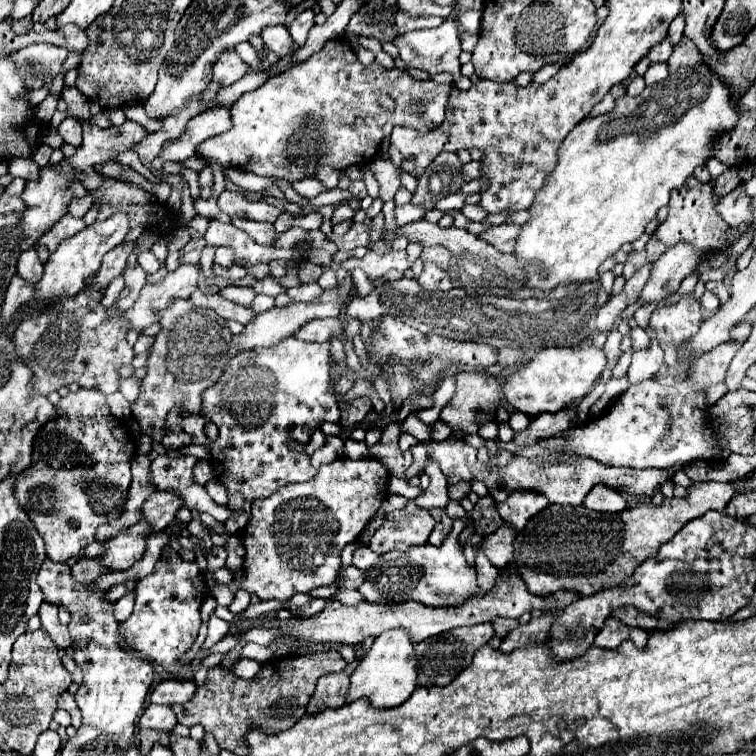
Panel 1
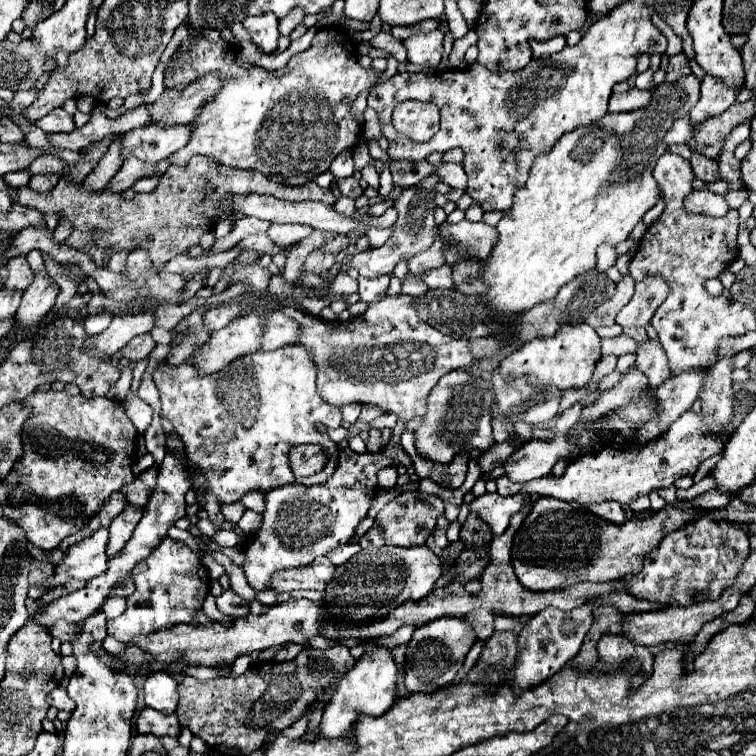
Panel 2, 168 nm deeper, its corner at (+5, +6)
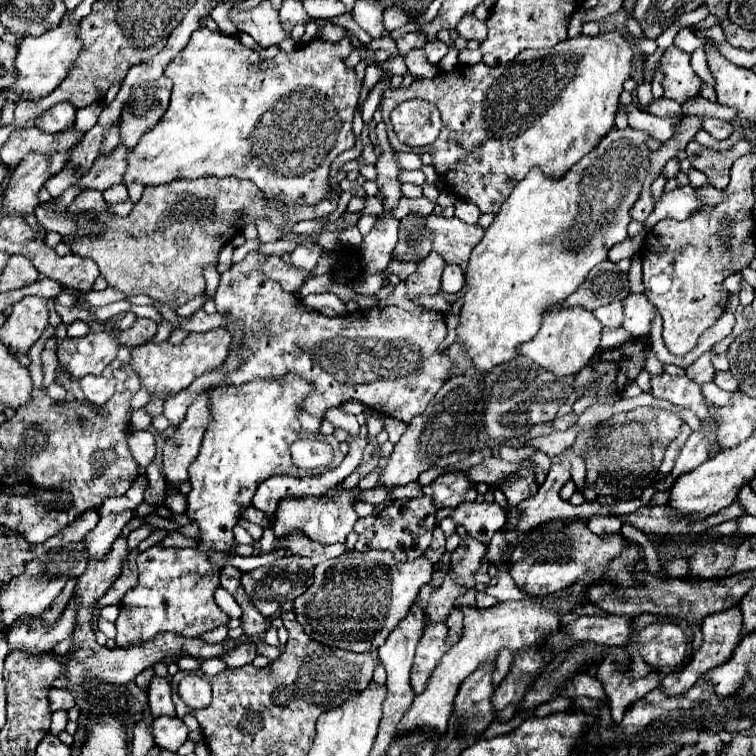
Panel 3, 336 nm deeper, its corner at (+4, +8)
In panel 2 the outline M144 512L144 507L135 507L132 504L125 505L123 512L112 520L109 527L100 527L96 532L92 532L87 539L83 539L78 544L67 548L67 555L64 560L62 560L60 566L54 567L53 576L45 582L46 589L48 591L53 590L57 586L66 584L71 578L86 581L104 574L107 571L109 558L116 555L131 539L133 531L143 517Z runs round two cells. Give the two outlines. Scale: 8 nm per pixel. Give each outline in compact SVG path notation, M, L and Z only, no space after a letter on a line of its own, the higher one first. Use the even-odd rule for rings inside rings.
M125 505L123 512L112 520L109 529L108 556L113 557L131 539L133 531L145 512L144 507Z
M100 527L96 532L66 549L67 555L58 567L54 567L53 576L45 582L48 591L66 584L71 578L91 580L107 571L109 529Z

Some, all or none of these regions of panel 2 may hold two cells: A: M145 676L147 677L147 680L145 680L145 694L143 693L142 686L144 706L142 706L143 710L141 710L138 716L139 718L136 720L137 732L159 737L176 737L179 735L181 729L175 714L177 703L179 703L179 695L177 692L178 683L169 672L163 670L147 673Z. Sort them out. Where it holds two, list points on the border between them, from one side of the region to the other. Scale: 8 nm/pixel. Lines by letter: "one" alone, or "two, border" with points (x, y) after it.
A: two, border (144, 706), (159, 710), (174, 713)

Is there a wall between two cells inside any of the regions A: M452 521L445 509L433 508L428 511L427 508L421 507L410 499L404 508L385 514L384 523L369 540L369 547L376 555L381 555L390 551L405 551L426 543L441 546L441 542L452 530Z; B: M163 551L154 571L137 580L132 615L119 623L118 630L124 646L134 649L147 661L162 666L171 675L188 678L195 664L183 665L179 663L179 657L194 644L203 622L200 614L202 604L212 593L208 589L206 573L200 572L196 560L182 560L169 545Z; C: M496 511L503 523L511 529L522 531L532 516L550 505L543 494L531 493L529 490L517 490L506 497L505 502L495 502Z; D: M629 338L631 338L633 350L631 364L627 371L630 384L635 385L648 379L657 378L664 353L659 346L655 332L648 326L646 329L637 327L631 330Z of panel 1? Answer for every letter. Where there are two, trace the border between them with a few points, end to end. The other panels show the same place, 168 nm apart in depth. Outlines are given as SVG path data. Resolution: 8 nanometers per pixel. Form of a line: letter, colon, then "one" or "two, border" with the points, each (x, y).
A: two, border (429, 510), (434, 524), (427, 537), (428, 542)
B: one
C: one
D: two, border (645, 329), (650, 336), (650, 345), (646, 349), (633, 351)

